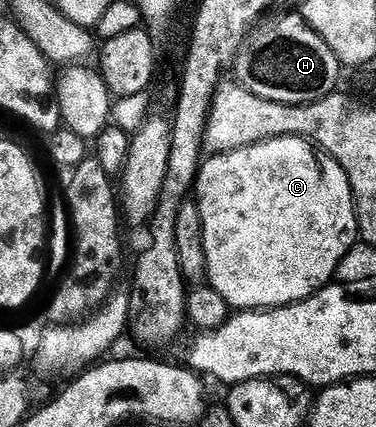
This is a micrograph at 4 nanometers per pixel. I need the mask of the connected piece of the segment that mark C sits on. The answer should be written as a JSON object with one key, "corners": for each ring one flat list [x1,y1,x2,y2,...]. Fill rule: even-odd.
{"corners":[[294,135,268,139,250,147,228,151,225,155,208,156,202,162,201,171,197,175,195,202,203,221,203,249,207,257,205,273,208,286,214,287,223,297,223,301,227,301,230,308,233,309,255,311,274,307,288,307,291,303,298,303,307,297,311,297,322,287,329,286,331,280,336,276,339,261,343,261,343,257,359,239,357,207,353,204,353,190,349,184,347,173,343,173,343,169,331,156,318,149,308,139,300,139]]}

